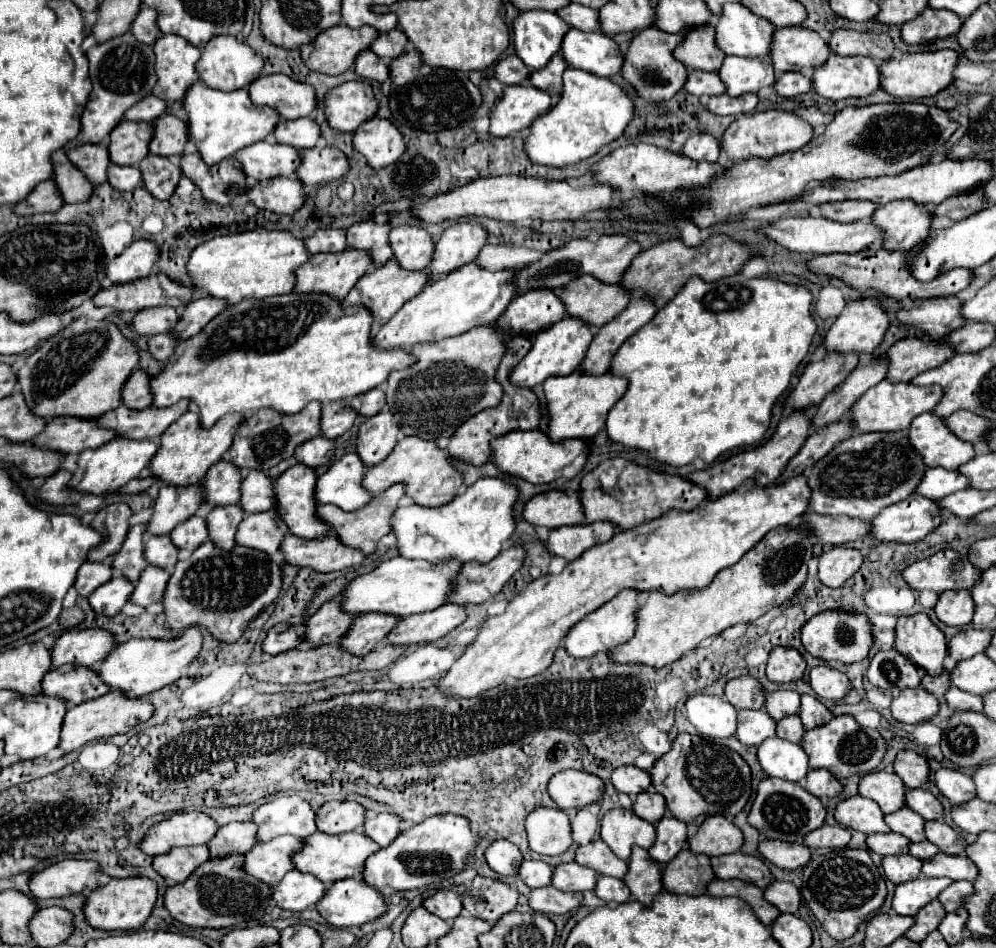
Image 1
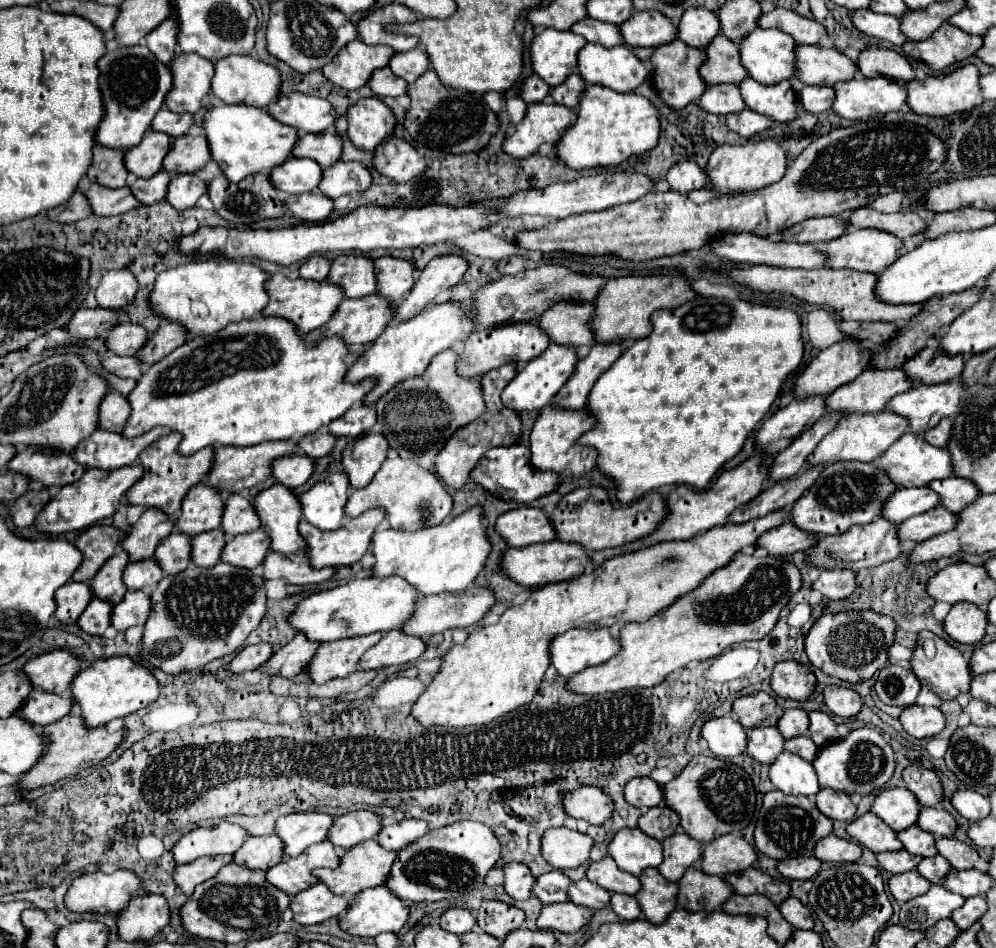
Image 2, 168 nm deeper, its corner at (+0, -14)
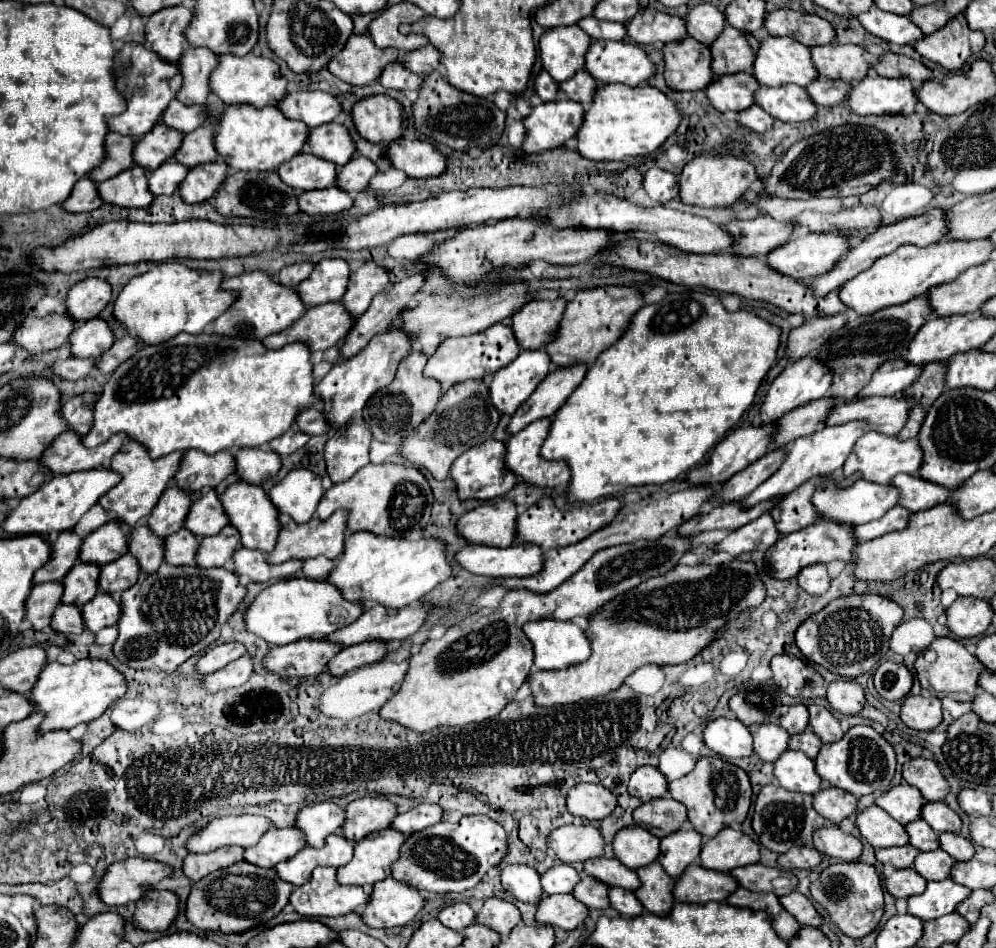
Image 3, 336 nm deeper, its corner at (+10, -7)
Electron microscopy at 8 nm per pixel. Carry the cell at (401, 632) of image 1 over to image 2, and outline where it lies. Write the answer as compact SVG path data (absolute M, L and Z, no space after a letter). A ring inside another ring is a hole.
M391 630L371 650L363 654L357 668L359 670L379 670L391 664L415 662L423 654L423 650L425 650L423 640L415 636L403 636L403 632L399 630ZM399 658L409 658L409 660L399 660Z

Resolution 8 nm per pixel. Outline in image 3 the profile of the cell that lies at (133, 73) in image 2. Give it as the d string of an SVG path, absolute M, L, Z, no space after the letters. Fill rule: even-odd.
M125 43L113 59L113 77L117 91L121 97L127 101L127 109L109 119L109 131L115 133L125 133L129 137L141 137L145 133L141 131L151 131L155 123L161 119L161 113L169 105L169 101L175 97L177 89L181 87L181 73L179 69L175 71L177 65L161 61L157 53L145 49L141 43ZM139 131L139 133L137 133Z

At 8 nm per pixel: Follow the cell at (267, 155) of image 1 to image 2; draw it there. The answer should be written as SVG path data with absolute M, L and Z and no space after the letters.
M291 158L287 160L287 164L283 164L283 168L275 168L275 172L271 172L275 188L287 194L313 192L317 190L321 178L323 178L323 168L311 158Z

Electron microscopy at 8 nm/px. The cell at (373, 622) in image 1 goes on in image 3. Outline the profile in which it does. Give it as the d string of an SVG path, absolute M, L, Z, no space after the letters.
M299 639L289 645L273 647L263 665L281 677L317 677L339 653L341 645L325 639Z

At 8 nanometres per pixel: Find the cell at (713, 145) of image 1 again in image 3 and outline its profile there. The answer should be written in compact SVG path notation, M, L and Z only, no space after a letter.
M651 167L645 173L643 187L645 187L647 195L657 203L667 203L667 201L679 197L679 177L671 171L665 171L659 167Z

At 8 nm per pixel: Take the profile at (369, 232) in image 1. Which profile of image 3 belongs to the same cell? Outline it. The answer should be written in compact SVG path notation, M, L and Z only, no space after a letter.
M323 259L315 265L313 273L297 287L301 299L311 305L341 301L349 285L349 265L343 259Z

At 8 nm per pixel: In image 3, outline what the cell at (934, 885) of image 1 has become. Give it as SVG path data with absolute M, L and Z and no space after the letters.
M951 879L929 881L927 889L915 897L907 897L907 913L921 921L931 921L941 915L953 913L955 905L969 897L971 889L957 885Z

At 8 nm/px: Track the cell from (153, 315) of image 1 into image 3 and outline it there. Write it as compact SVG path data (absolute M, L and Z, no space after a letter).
M93 317L91 321L79 323L69 339L71 339L71 351L75 357L97 359L113 345L115 335L111 325L105 319Z

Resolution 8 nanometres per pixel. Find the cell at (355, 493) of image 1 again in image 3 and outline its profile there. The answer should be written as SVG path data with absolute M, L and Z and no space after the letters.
M295 469L291 471L281 483L277 483L269 497L273 505L293 517L297 523L311 521L321 497L325 495L323 477L315 475L309 469Z

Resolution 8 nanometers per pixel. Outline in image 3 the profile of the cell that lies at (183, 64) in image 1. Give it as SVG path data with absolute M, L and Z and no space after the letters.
M187 47L179 61L183 85L177 91L177 99L185 105L205 103L209 93L209 73L215 69L215 65L217 65L217 55L213 57L209 49Z

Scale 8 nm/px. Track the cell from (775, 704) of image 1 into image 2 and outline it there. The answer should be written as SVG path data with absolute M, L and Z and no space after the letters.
M785 710L777 728L783 732L787 740L795 736L803 736L809 732L809 716L805 710Z

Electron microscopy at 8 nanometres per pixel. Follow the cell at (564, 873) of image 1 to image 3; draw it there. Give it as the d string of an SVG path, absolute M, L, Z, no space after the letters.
M583 877L575 889L573 889L573 897L577 897L579 901L583 901L589 909L605 909L609 907L609 897L607 897L609 887L593 877Z

